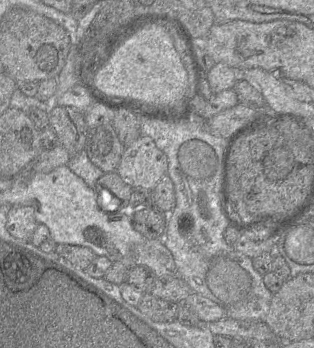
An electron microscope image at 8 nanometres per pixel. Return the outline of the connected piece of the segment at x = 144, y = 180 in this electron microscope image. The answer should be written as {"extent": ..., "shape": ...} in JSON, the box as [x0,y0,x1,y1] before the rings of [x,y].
{"extent":[116,135,167,191],"shape":[[[146,135],[124,147],[116,172],[132,187],[152,191],[167,174],[163,151]]]}

